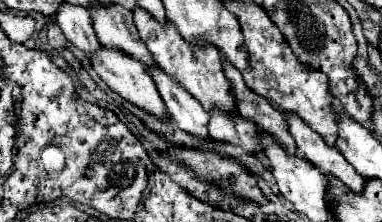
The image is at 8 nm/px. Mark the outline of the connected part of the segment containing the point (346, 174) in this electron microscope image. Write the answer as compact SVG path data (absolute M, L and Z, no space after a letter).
M282 112L282 114L288 122L288 130L292 138L296 140L300 156L322 168L324 174L336 176L354 192L362 190L364 178L358 172L354 172L354 168L346 162L346 158L338 152L336 146L328 146L324 138L318 132L314 132L308 124L304 124L304 120L298 114L294 112Z

